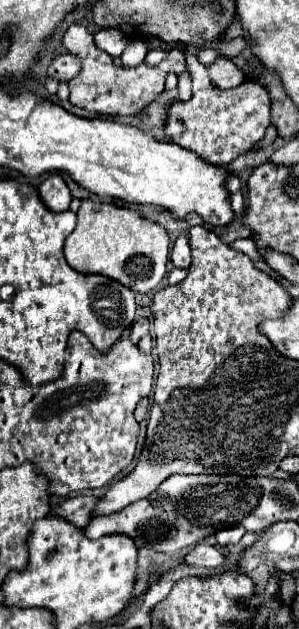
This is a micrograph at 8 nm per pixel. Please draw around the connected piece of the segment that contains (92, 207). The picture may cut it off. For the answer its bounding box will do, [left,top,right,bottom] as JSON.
[64,198,168,294]

